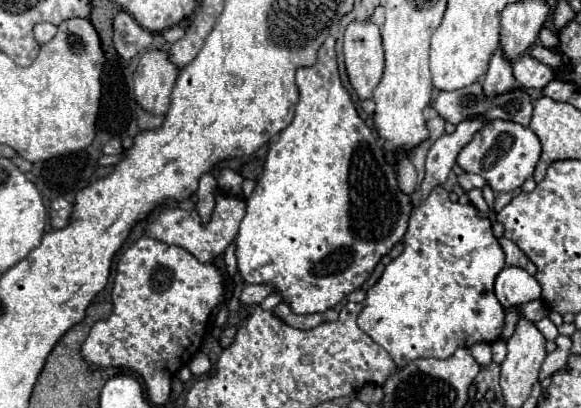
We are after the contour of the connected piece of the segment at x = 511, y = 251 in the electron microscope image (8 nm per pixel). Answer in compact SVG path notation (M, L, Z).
M499 238L499 244L501 244L503 252L505 252L505 264L507 266L519 266L519 268L527 270L531 276L535 276L535 264L525 256L525 252L519 246L515 246L507 238Z

